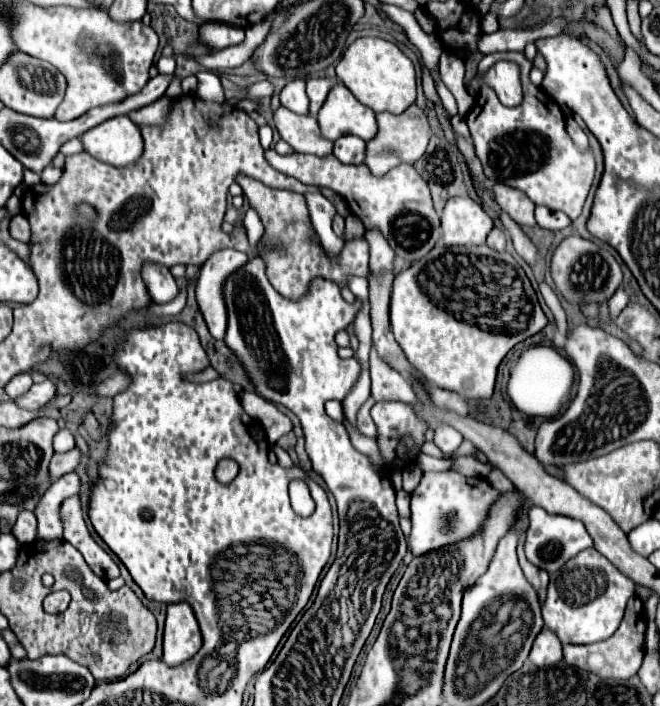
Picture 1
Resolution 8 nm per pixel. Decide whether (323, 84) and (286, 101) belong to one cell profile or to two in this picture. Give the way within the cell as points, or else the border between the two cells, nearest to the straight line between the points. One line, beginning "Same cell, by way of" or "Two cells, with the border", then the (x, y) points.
Two cells, with the border (305, 79), (306, 94), (310, 101), (308, 114)

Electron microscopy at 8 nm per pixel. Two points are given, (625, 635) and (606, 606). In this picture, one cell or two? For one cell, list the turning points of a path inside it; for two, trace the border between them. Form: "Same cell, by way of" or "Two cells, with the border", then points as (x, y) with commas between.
Two cells, with the border (562, 645), (590, 645), (609, 639), (617, 631), (623, 620), (627, 601), (636, 594)

